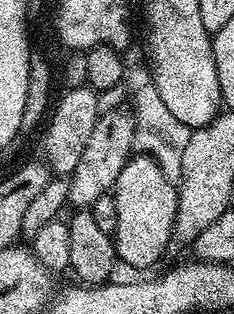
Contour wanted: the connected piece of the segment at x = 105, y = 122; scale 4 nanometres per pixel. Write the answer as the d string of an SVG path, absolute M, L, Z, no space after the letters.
M113 108L110 112L102 111L98 115L95 130L91 130L91 138L87 138L87 146L79 157L79 166L75 166L72 176L68 177L69 204L74 209L88 209L95 202L95 198L112 193L123 166L131 159L136 133L137 121L132 111L124 112L121 108Z

